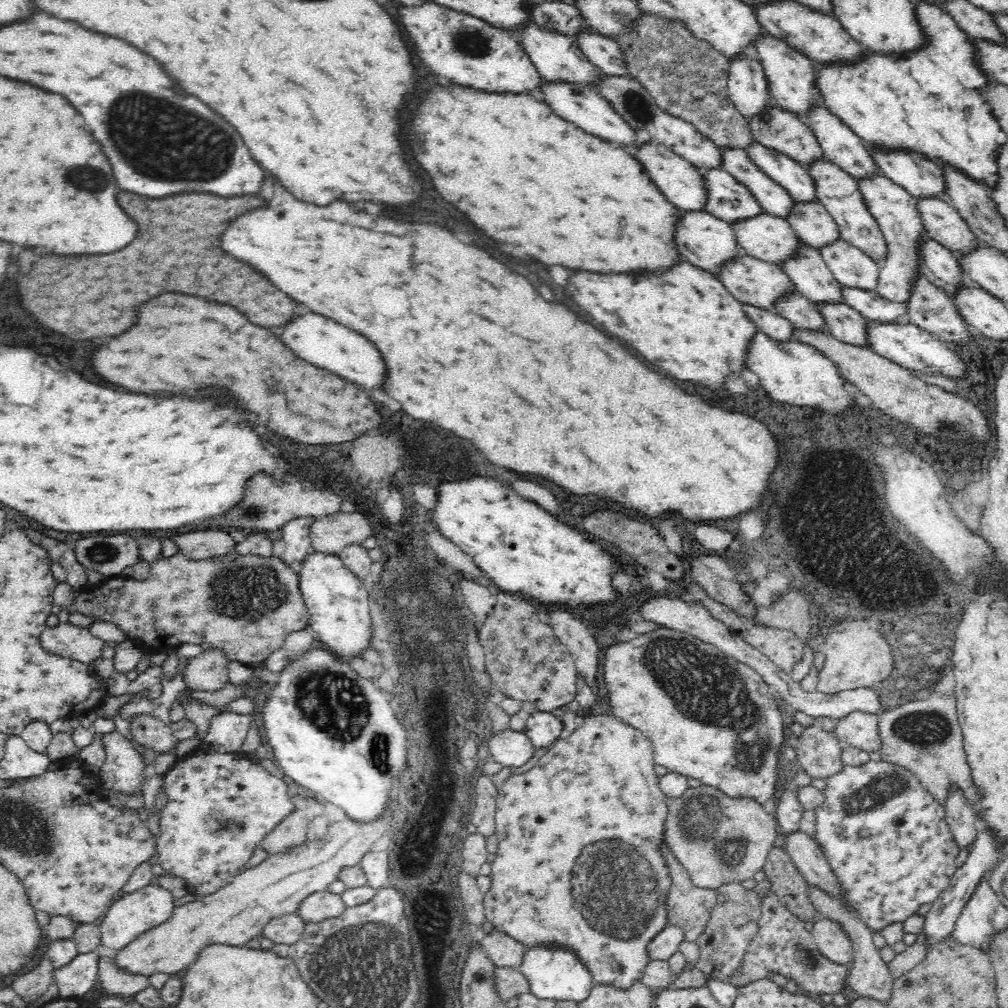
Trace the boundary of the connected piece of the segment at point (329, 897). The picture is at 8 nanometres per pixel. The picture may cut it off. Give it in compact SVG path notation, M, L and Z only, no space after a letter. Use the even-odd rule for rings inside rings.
M322 890L305 898L297 911L305 924L312 924L337 917L346 907L341 895L330 890Z

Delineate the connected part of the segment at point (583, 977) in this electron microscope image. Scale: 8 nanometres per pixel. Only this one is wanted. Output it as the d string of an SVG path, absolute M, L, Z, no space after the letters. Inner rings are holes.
M542 940L542 942L534 942L527 946L518 967L529 980L530 991L538 998L554 998L556 1001L569 998L578 1001L586 998L594 982L591 970L579 954L580 952L569 944L561 944L557 940Z

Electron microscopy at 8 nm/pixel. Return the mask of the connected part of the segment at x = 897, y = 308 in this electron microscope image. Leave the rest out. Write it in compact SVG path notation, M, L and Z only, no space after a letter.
M840 286L840 297L848 307L856 310L864 318L874 320L896 320L905 312L904 303L888 302L878 297L872 290Z

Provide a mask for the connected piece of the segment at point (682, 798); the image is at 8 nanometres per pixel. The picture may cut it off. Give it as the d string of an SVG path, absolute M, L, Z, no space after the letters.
M703 784L698 788L688 788L684 794L674 797L667 806L664 820L666 843L674 857L686 868L696 888L720 888L730 882L742 883L753 879L761 870L767 851L780 836L776 832L774 815L766 812L763 803L751 796L730 796L717 786Z

